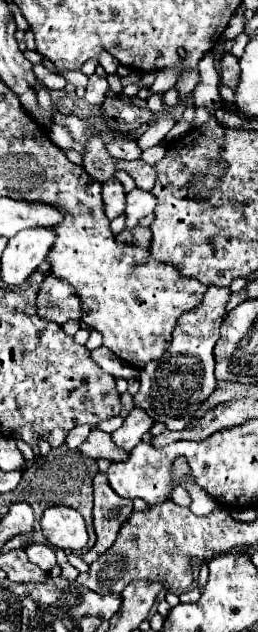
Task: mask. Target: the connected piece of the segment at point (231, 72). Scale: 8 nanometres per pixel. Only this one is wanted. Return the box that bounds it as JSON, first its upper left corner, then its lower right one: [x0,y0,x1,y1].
[220,52,240,88]

